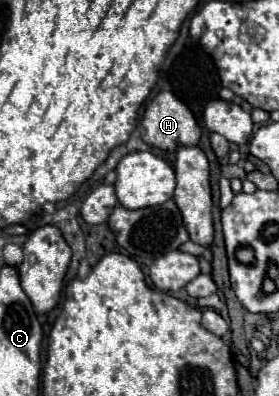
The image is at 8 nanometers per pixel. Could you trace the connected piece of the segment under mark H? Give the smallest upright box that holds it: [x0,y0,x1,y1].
[140,92,200,152]

